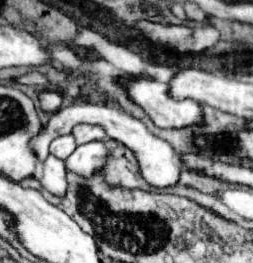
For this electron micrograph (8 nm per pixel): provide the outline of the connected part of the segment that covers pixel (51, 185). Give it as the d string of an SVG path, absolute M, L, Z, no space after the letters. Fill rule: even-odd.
M51 154L47 156L47 160L43 162L41 186L55 196L65 196L67 194L67 170L65 170L63 160L59 160Z

